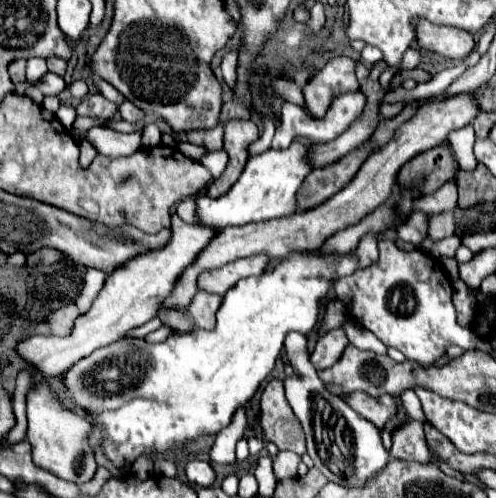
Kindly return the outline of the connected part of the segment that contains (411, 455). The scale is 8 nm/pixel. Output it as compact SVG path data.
M408 420L400 430L392 436L392 458L396 460L408 460L408 462L420 462L420 464L436 464L446 475L464 480L460 472L450 468L448 464L432 453L426 444L422 424L416 420Z

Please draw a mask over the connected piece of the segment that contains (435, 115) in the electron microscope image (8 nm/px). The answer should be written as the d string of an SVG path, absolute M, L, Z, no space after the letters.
M458 94L458 96L446 98L446 100L436 100L436 102L428 100L428 104L424 102L424 106L420 106L420 110L416 110L416 114L408 122L404 122L400 128L396 128L392 140L386 146L382 146L372 156L368 156L368 160L360 166L360 170L350 180L350 184L346 188L342 188L340 192L336 192L334 196L330 196L320 206L316 206L312 210L296 212L296 214L286 216L286 218L276 218L276 220L254 222L254 224L232 226L232 228L220 230L214 236L214 240L200 252L196 262L192 266L188 266L188 270L184 270L172 298L168 298L164 302L164 308L186 310L192 296L198 290L196 288L196 278L198 278L198 274L202 270L220 268L220 266L224 266L228 262L238 260L238 258L248 258L248 256L256 256L256 254L266 254L266 256L272 256L276 260L282 260L284 256L290 256L294 252L314 252L314 250L318 250L330 236L358 224L366 214L370 214L380 204L384 204L392 196L392 190L396 186L396 176L398 176L400 168L408 160L412 160L412 156L420 154L420 152L424 152L428 148L440 146L442 140L446 140L452 130L458 130L458 128L470 124L472 118L478 112L480 110L474 104L470 94Z

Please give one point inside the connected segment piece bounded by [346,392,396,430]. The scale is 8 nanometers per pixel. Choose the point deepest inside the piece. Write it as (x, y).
(378, 410)

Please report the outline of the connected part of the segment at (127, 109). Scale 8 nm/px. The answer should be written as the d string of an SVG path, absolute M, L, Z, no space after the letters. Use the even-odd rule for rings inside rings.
M128 100L120 106L120 116L122 116L122 120L126 120L126 122L130 122L130 124L136 124L136 122L140 122L142 118L144 118L144 112L140 110L140 108L136 108L134 104L130 104Z

